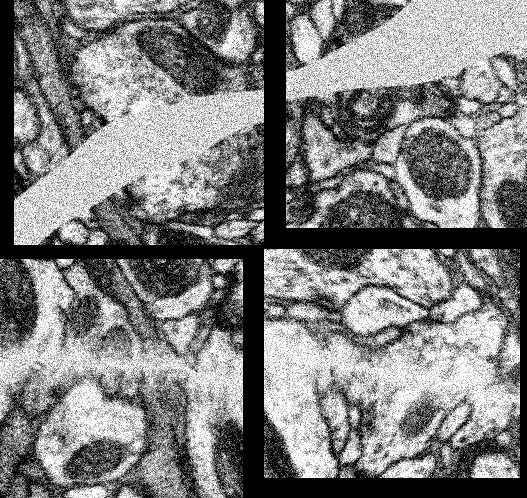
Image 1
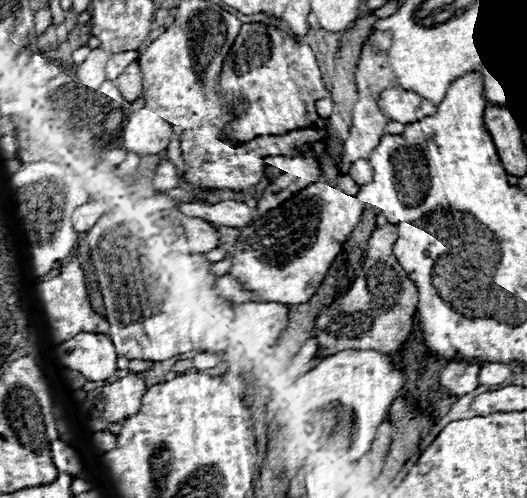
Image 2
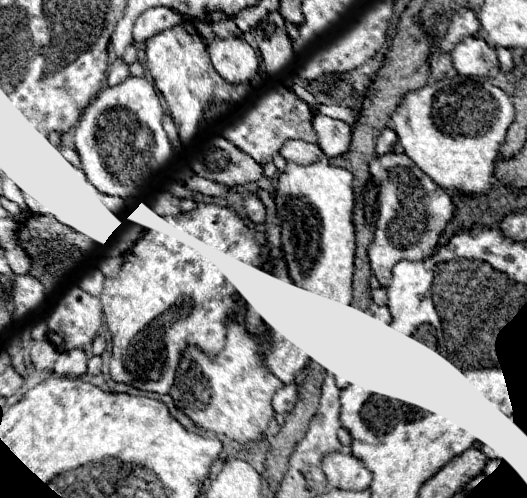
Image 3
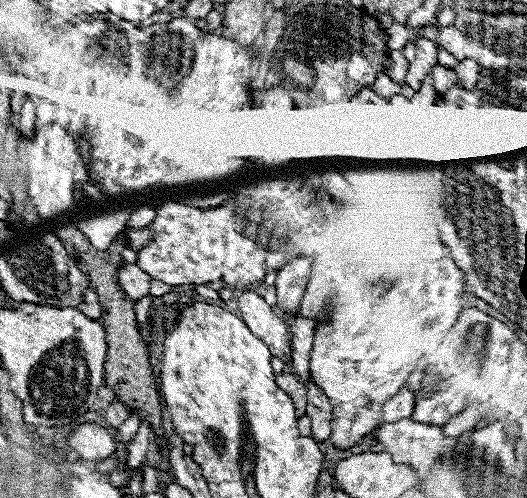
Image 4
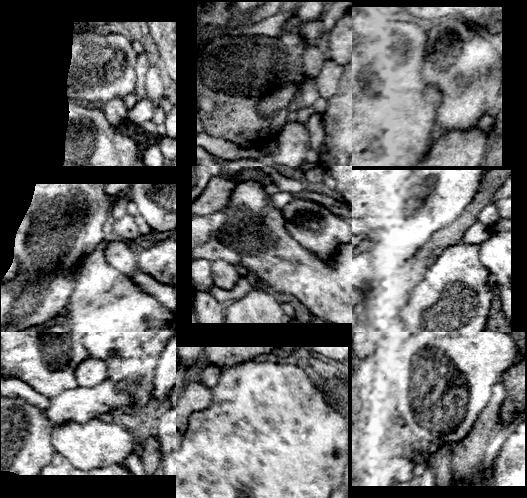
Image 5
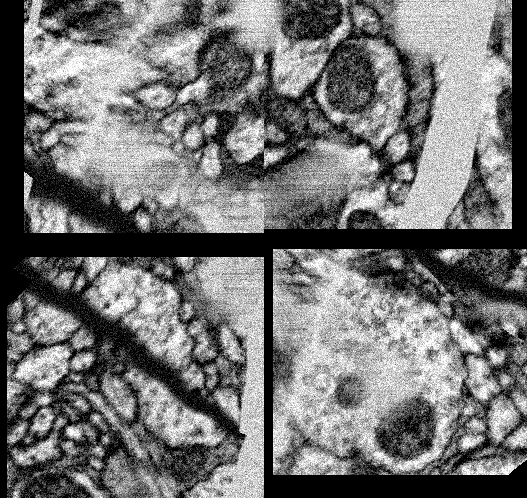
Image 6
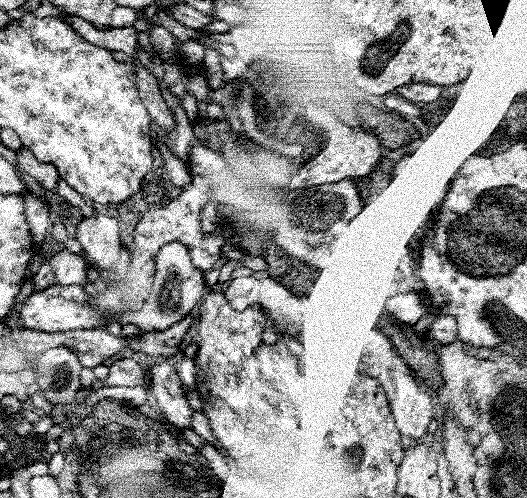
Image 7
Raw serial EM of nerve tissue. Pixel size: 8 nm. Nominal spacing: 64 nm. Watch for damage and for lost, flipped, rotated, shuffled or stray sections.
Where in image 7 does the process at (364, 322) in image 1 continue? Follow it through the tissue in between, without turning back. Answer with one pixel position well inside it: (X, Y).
(69, 267)

